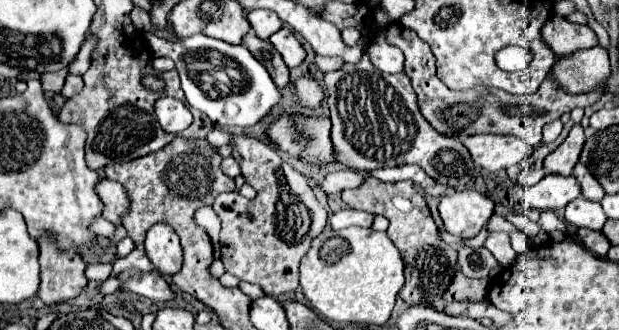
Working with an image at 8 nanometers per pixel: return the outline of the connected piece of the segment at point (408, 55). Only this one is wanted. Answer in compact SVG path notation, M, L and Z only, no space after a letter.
M391 22L385 28L385 40L397 46L405 54L405 74L413 84L417 94L417 104L423 118L443 136L463 138L473 134L511 134L525 140L529 146L537 146L541 142L541 128L553 120L559 120L561 114L571 112L573 108L587 108L599 100L601 94L567 94L565 90L555 90L551 82L543 82L537 92L527 96L515 96L501 88L475 86L471 90L449 90L439 76L435 74L435 56L431 48L409 28L403 28L399 22Z

